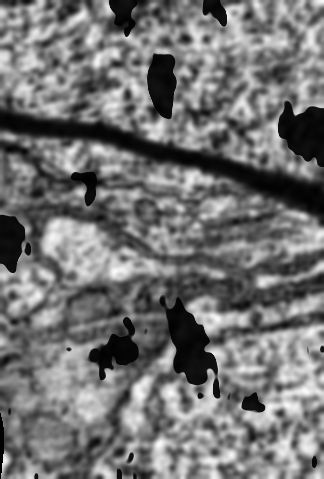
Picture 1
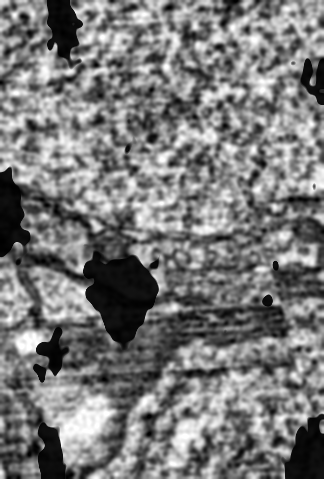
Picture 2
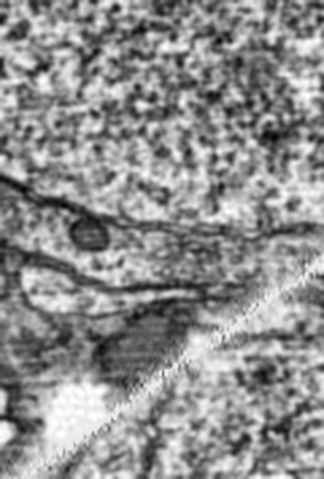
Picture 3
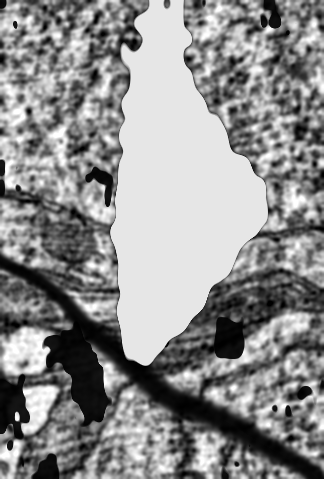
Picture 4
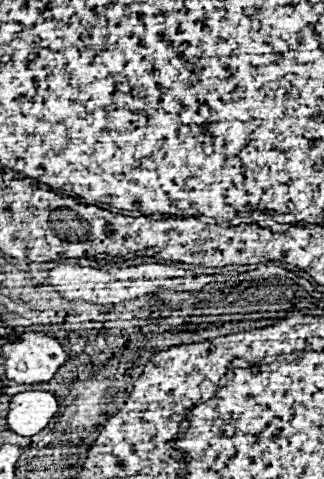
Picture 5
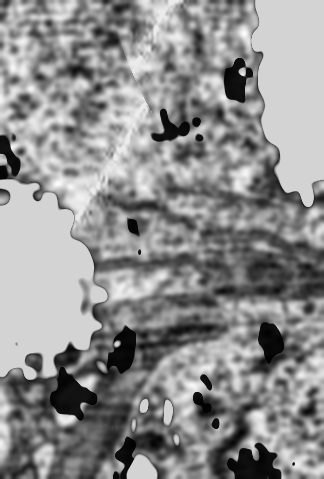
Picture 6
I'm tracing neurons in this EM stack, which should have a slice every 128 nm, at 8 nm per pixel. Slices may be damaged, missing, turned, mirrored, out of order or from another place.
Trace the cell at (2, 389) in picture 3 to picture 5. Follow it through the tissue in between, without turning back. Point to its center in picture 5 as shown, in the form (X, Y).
(34, 358)

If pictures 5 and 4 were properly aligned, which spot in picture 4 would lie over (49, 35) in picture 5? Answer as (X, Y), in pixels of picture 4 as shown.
(47, 48)

